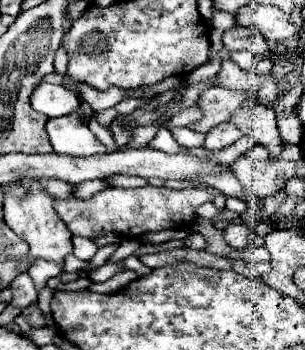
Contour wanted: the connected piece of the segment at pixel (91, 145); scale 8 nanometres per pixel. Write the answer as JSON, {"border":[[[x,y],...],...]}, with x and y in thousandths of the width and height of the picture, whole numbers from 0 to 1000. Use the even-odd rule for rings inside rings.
{"border":[[[246,314],[220,331],[161,337],[148,354],[161,406],[187,440],[220,446],[305,446],[351,434],[344,417],[298,383],[266,314]]]}

